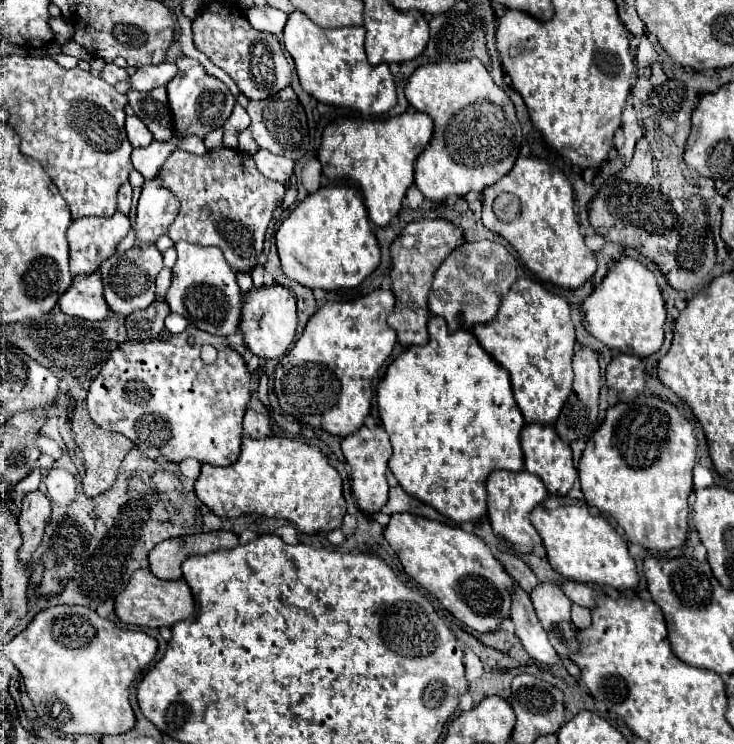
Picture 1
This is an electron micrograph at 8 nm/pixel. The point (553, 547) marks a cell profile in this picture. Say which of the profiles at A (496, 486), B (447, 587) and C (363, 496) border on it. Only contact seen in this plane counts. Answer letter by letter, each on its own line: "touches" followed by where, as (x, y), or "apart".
A: touches (532, 523)
B: apart
C: apart

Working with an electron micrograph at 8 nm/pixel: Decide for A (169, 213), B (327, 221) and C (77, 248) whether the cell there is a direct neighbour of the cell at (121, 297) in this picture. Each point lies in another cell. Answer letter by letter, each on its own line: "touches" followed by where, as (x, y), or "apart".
A: touches (145, 242)
B: apart
C: touches (105, 260)

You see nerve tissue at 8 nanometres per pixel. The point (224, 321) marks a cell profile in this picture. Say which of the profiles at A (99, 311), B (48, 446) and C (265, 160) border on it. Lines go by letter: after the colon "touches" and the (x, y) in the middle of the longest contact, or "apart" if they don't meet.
A: apart
B: apart
C: apart

